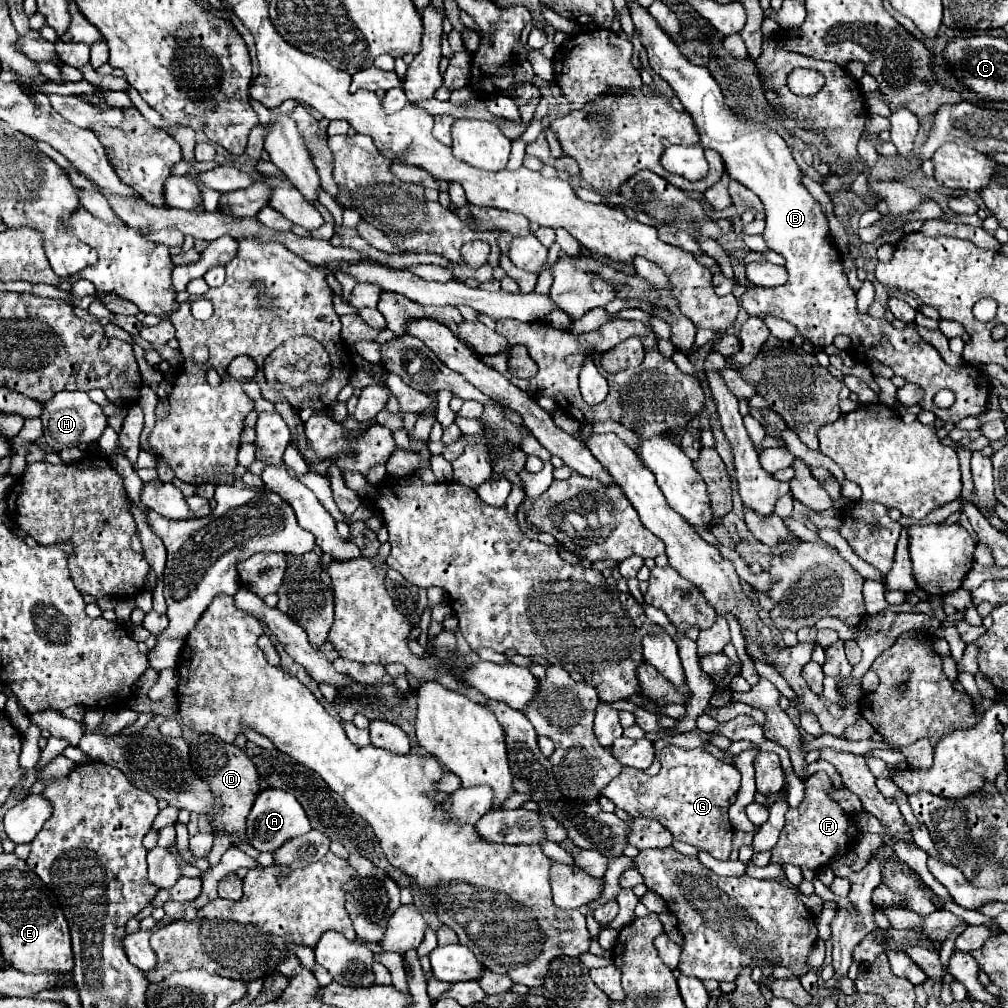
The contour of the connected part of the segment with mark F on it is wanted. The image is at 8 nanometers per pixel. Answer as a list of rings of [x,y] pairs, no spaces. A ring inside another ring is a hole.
[[[815,773],[805,783],[805,799],[797,809],[789,809],[785,815],[785,827],[781,831],[781,837],[777,845],[771,851],[771,863],[793,863],[799,867],[809,869],[821,869],[827,865],[827,861],[837,853],[847,849],[847,845],[853,843],[853,835],[857,833],[857,827],[853,819],[835,803],[829,799],[827,791],[831,789],[831,779],[827,773]]]

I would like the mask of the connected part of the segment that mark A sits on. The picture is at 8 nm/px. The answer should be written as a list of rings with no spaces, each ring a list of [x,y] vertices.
[[[271,787],[263,789],[257,795],[257,799],[253,803],[253,809],[247,817],[249,843],[259,851],[275,851],[287,839],[305,835],[309,831],[311,831],[311,825],[307,821],[307,815],[303,813],[303,807],[299,805],[299,801],[291,793],[287,793],[283,789],[271,789]]]

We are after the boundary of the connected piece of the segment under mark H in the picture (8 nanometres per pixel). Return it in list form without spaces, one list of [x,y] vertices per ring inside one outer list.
[[[61,391],[57,395],[53,395],[51,399],[43,401],[43,413],[41,413],[41,421],[43,421],[43,435],[47,439],[47,443],[51,447],[73,447],[79,443],[95,443],[103,429],[107,427],[107,417],[103,415],[103,409],[93,403],[87,393],[83,391]]]

